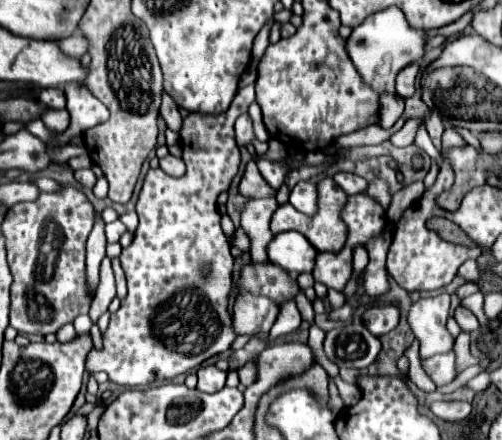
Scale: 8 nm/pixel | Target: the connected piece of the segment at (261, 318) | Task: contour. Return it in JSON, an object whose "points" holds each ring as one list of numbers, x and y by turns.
{"points":[[243,291,233,307,233,327,239,335,253,335,259,331,269,331,279,315,279,305,269,297,259,297,257,293]]}

